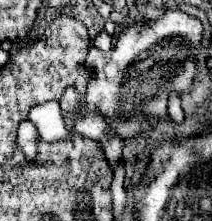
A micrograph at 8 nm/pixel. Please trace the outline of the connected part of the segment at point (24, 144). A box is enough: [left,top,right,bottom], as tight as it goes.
[17,121,39,159]

